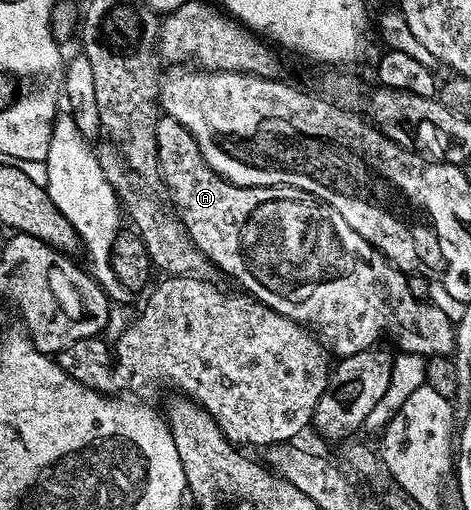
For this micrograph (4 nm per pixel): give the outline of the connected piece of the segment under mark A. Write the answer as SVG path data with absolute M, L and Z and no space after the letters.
M173 118L156 119L156 140L160 178L168 185L175 213L192 242L221 275L229 274L237 282L235 285L257 302L307 326L337 359L369 350L381 341L383 334L389 334L396 341L395 349L405 354L451 355L455 351L453 319L448 319L447 312L435 306L435 301L414 300L408 275L362 240L330 204L293 186L239 186L227 182L206 164L194 136Z

